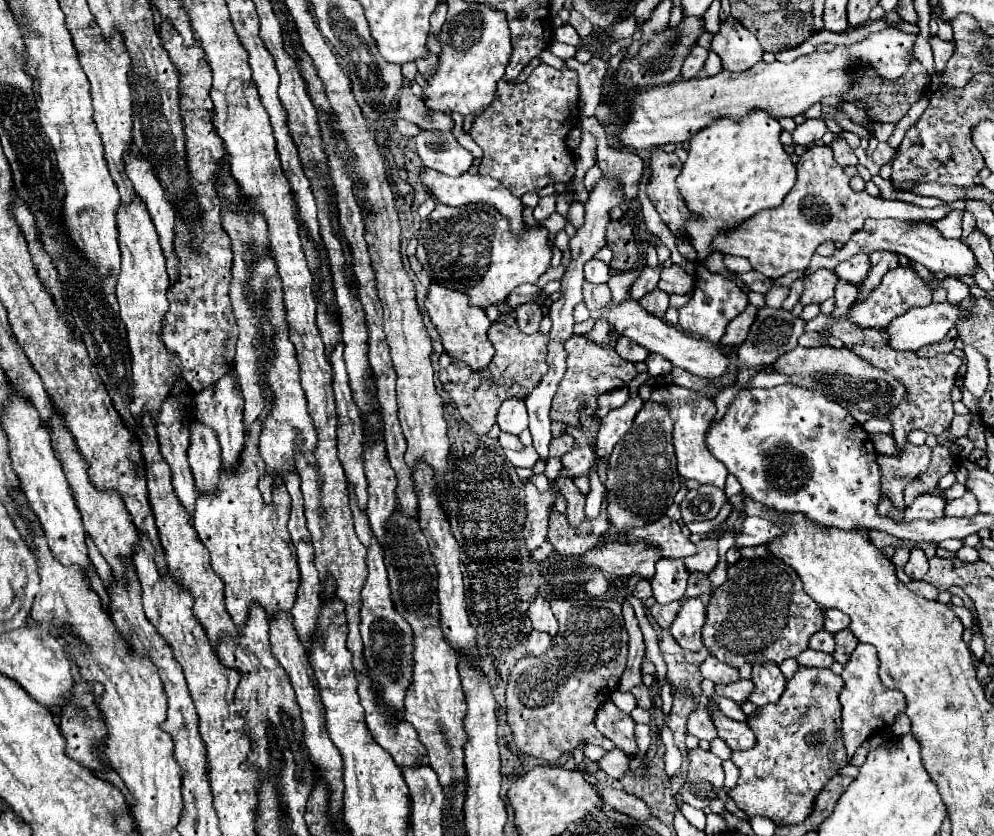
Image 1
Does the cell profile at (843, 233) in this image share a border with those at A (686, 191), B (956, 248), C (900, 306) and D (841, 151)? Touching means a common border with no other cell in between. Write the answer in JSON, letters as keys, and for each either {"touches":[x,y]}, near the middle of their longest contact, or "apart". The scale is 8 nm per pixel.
{"A":{"touches":[757,211]},"B":{"touches":[883,219]},"C":"apart","D":{"touches":[835,158]}}

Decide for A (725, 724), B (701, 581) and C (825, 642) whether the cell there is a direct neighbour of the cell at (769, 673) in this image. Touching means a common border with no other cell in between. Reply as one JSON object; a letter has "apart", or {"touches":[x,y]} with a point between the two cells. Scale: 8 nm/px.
{"A":"apart","B":"apart","C":"apart"}

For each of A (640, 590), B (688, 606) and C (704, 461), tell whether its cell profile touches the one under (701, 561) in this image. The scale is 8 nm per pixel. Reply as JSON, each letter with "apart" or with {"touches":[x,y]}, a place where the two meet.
{"A":"apart","B":"apart","C":"apart"}

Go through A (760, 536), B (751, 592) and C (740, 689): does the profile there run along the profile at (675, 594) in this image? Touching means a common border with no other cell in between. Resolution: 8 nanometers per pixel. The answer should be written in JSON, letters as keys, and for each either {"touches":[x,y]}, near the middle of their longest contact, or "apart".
{"A":"apart","B":"apart","C":"apart"}

